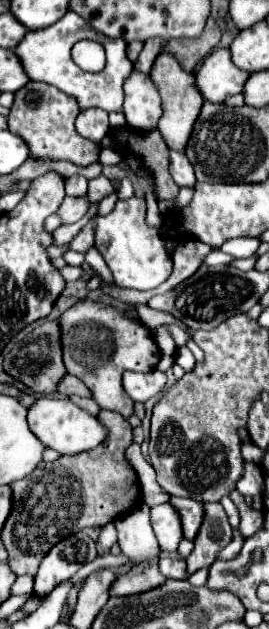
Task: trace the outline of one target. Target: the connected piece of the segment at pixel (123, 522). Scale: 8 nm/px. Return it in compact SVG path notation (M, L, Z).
M140 504L128 510L128 516L120 516L114 522L118 530L118 544L121 552L134 558L134 564L140 564L152 556L158 556L158 542L150 524L148 504Z

